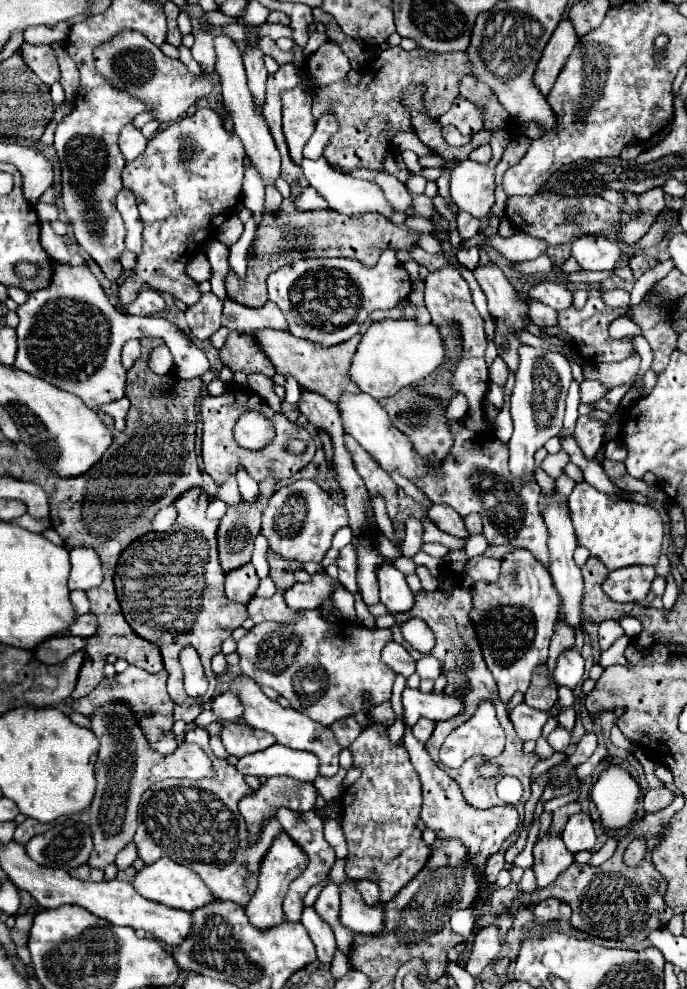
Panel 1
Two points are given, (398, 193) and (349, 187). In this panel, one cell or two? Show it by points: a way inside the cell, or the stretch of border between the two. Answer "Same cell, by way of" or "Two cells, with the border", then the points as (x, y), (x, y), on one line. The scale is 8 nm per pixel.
Two cells, with the border (340, 171), (344, 174), (349, 174), (352, 178), (369, 180), (378, 184), (384, 191), (386, 200), (398, 212)

